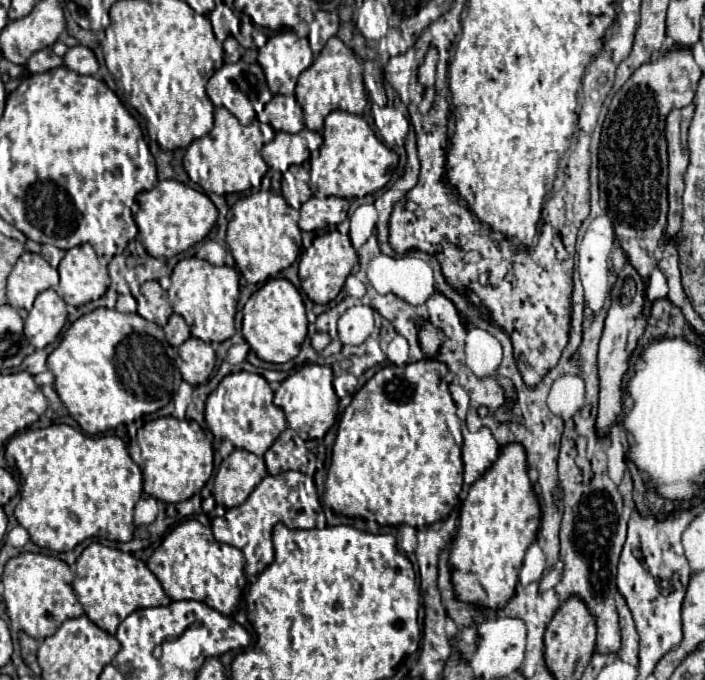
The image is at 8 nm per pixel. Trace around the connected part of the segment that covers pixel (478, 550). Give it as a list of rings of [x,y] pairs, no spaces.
[[[518,443],[504,445],[494,465],[472,483],[460,511],[460,527],[450,549],[450,571],[460,601],[502,607],[516,589],[526,549],[540,525],[540,501],[528,477],[526,451]]]

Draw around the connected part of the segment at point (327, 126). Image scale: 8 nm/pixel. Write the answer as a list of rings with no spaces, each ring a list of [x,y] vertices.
[[[332,111],[324,119],[324,143],[322,147],[311,153],[310,189],[316,197],[366,197],[390,181],[396,165],[398,155],[384,147],[370,125],[360,117],[346,111]]]

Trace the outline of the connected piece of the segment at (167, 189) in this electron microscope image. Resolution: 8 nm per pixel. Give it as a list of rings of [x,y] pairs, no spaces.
[[[166,179],[160,181],[154,189],[138,193],[136,203],[132,207],[132,215],[148,253],[152,257],[174,257],[190,249],[210,233],[216,223],[218,211],[208,199],[208,195],[194,191],[192,187],[174,179]]]

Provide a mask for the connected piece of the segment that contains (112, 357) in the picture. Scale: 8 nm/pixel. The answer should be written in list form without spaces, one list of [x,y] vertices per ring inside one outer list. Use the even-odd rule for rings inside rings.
[[[98,307],[94,309],[92,313],[86,313],[82,315],[78,321],[74,321],[70,325],[70,329],[64,333],[60,345],[48,355],[48,369],[54,373],[56,377],[56,383],[54,383],[54,389],[58,391],[62,403],[66,405],[70,417],[82,427],[82,431],[90,433],[90,435],[98,435],[98,433],[104,433],[104,431],[110,431],[110,429],[116,429],[118,425],[122,423],[134,423],[136,419],[144,417],[144,415],[150,415],[150,413],[156,413],[158,409],[166,407],[172,397],[174,397],[174,365],[172,365],[172,359],[166,355],[164,347],[162,347],[162,339],[164,339],[164,333],[162,333],[162,327],[156,325],[156,323],[150,323],[146,319],[142,319],[138,313],[118,313],[114,309],[104,309],[104,307]]]

